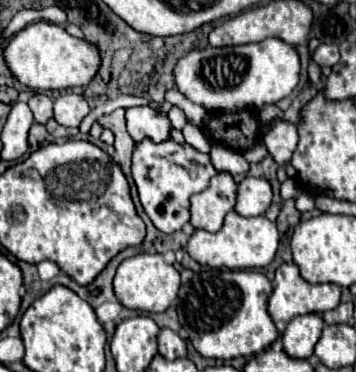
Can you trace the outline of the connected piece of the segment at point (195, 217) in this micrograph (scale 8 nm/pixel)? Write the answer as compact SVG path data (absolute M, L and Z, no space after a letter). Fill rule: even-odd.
M216 173L210 179L210 185L190 197L190 223L194 229L220 231L224 217L234 209L238 197L238 185L230 173Z

